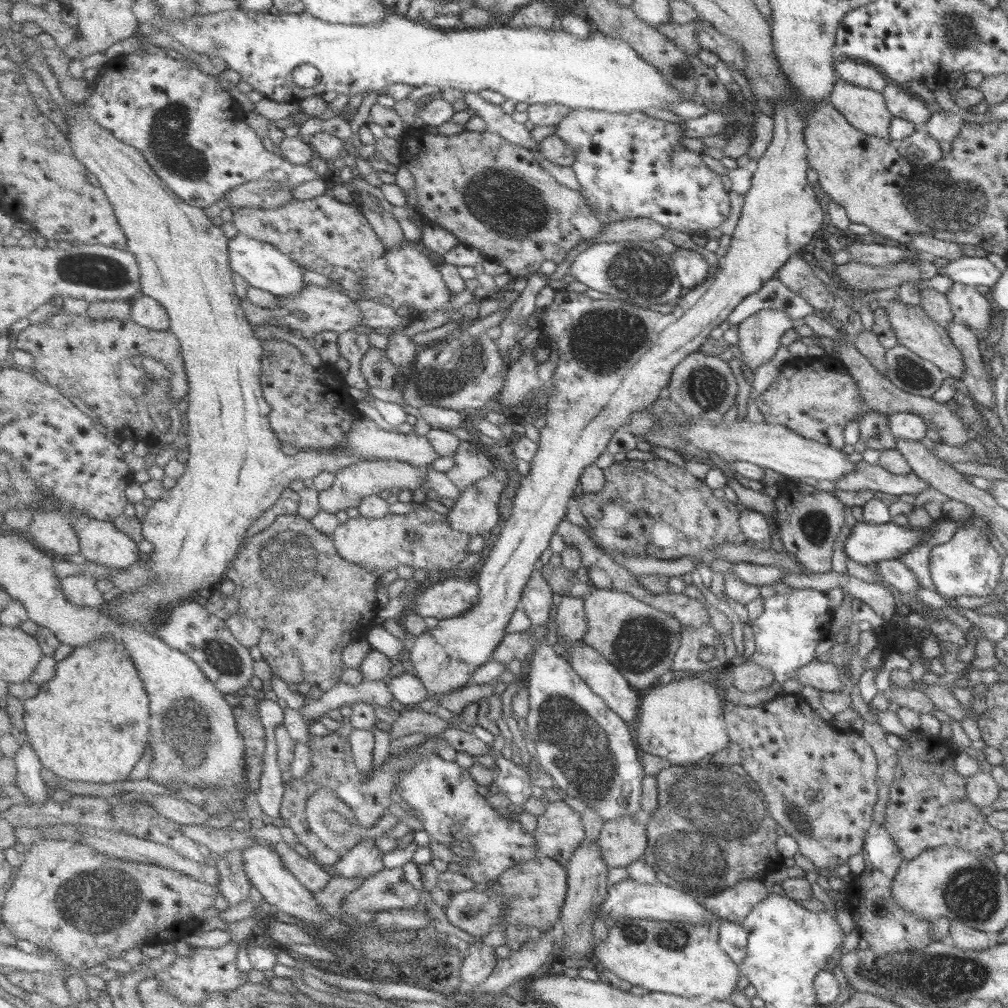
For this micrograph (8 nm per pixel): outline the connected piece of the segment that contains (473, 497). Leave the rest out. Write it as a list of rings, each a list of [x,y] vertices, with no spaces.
[[[494,455],[490,456],[497,468],[495,473],[463,491],[448,514],[456,530],[484,536],[488,532],[495,532],[499,526],[498,504],[502,502],[502,492],[508,486],[508,472],[499,459]]]

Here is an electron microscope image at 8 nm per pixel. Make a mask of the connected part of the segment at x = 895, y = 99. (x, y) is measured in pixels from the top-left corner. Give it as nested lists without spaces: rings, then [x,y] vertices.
[[[888,82],[881,93],[885,106],[893,118],[906,120],[921,128],[932,116],[922,99],[907,93],[893,82]]]

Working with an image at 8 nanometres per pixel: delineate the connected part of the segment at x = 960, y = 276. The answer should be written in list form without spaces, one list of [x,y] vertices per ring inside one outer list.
[[[964,256],[950,261],[946,266],[939,266],[934,260],[932,266],[938,274],[948,276],[954,283],[964,283],[973,287],[978,285],[994,286],[1001,272],[994,264],[985,258],[968,258]]]

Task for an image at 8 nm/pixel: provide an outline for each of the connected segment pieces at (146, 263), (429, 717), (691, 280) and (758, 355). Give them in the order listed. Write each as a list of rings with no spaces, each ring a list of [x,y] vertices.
[[[73,104],[73,111],[75,112],[75,118],[69,120],[69,134],[71,146],[74,153],[78,154],[77,158],[80,159],[85,166],[92,172],[102,184],[103,190],[108,194],[109,199],[113,202],[114,208],[117,211],[118,218],[121,221],[123,229],[129,238],[129,250],[134,252],[138,261],[141,264],[142,271],[142,284],[143,294],[151,296],[156,300],[159,300],[170,313],[171,316],[171,330],[174,331],[178,338],[181,338],[182,346],[185,355],[185,363],[189,370],[189,381],[191,386],[188,419],[190,422],[190,438],[191,446],[189,448],[189,459],[187,462],[187,471],[182,478],[178,479],[177,485],[166,491],[166,494],[160,499],[155,501],[155,505],[148,509],[147,514],[142,521],[144,524],[144,534],[148,541],[154,545],[154,552],[145,557],[151,569],[157,574],[142,591],[138,593],[124,593],[115,592],[110,597],[110,602],[116,608],[118,613],[118,622],[120,624],[127,624],[134,628],[141,628],[143,630],[153,631],[166,616],[167,612],[178,604],[186,602],[190,599],[190,595],[193,592],[198,592],[201,588],[217,587],[222,581],[224,572],[229,572],[231,562],[236,560],[240,550],[246,544],[248,540],[248,533],[262,516],[266,514],[267,510],[273,509],[277,505],[277,502],[281,500],[282,495],[286,489],[290,489],[294,480],[308,480],[308,478],[315,479],[322,472],[334,472],[336,473],[340,469],[358,464],[360,461],[377,461],[380,459],[400,459],[404,462],[413,464],[417,467],[425,468],[429,464],[432,465],[441,454],[436,450],[436,447],[431,443],[431,440],[427,435],[420,436],[414,432],[410,434],[400,433],[396,430],[384,430],[382,429],[372,418],[364,417],[361,421],[354,425],[353,432],[349,434],[349,441],[345,442],[345,447],[336,449],[335,451],[323,451],[323,450],[299,450],[296,455],[286,454],[282,450],[281,439],[272,426],[274,407],[271,405],[265,396],[264,383],[262,382],[263,375],[263,358],[265,357],[265,343],[263,342],[263,334],[258,330],[254,330],[254,324],[249,319],[247,310],[244,308],[243,300],[237,293],[237,284],[234,280],[233,267],[230,259],[229,238],[226,236],[226,232],[217,225],[215,220],[205,211],[205,209],[191,205],[186,202],[184,198],[180,198],[170,186],[166,185],[166,182],[154,172],[154,168],[150,166],[150,162],[146,160],[145,155],[142,154],[138,148],[130,146],[129,143],[122,142],[121,139],[116,138],[110,130],[104,130],[96,120],[92,120],[88,116],[88,112],[84,110],[84,104]]]
[[[412,707],[400,709],[400,716],[393,724],[393,730],[389,732],[391,740],[410,736],[411,734],[430,733],[441,736],[449,730],[454,720],[444,720],[436,715],[436,712],[422,712]]]
[[[678,248],[672,253],[677,273],[682,277],[685,287],[694,289],[703,283],[712,273],[713,269],[707,264],[702,254],[688,248]]]
[[[771,305],[745,318],[738,325],[739,341],[736,345],[739,346],[740,351],[744,355],[748,368],[754,372],[757,366],[770,360],[781,345],[782,335],[787,330],[794,328],[795,324],[783,310],[776,310]]]

